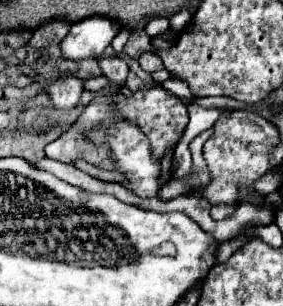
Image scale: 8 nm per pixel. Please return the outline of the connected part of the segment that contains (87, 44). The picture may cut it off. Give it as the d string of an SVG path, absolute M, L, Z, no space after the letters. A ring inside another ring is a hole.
M86 18L76 22L60 42L62 56L68 60L98 58L118 32L118 22L110 22L110 18Z

